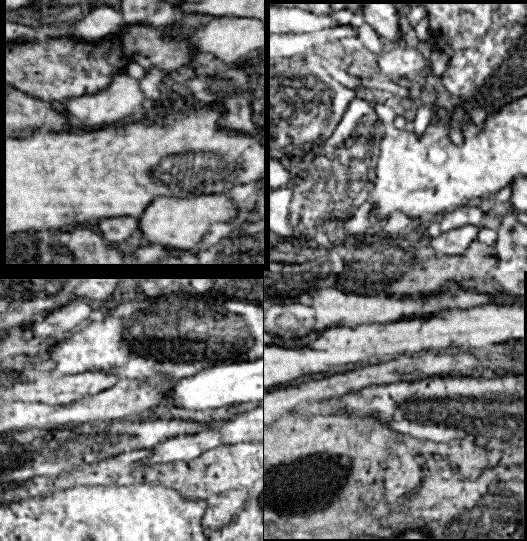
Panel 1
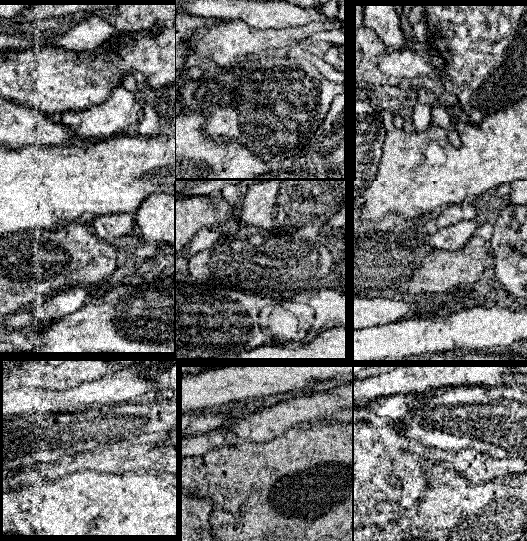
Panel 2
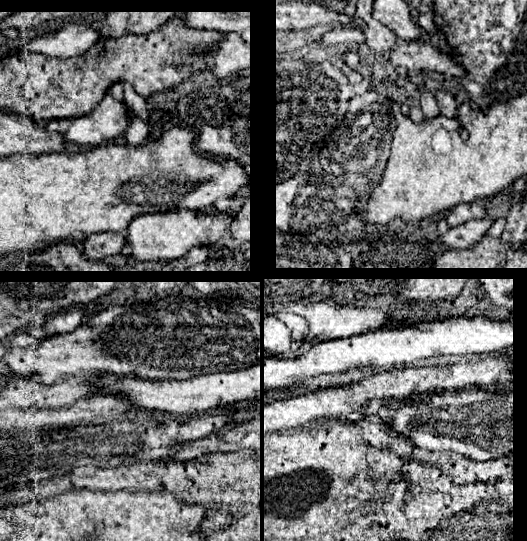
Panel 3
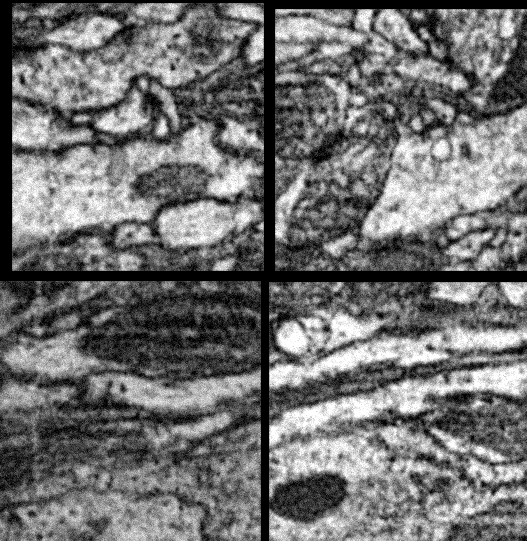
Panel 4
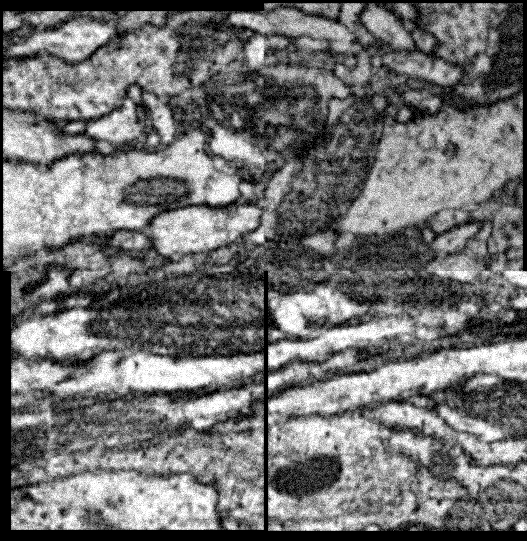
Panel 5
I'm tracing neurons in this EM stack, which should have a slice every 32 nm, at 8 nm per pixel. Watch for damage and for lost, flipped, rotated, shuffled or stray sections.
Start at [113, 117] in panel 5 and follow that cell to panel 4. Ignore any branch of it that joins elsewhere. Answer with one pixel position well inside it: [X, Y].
[136, 112]

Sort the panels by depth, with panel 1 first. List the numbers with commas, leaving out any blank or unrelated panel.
1, 2, 3, 4, 5

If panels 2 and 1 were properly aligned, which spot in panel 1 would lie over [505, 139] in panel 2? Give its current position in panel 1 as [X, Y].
[507, 136]

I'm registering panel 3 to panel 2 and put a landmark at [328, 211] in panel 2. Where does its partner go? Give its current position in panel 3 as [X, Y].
[346, 211]

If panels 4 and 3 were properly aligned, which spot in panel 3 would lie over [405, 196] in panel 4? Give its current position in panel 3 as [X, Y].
[406, 184]

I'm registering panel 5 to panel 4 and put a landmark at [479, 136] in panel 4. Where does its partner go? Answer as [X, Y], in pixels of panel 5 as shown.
[463, 129]

